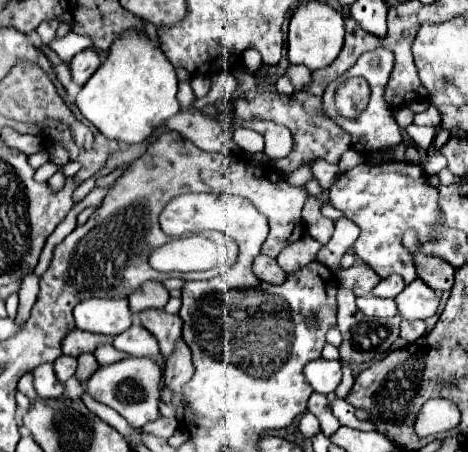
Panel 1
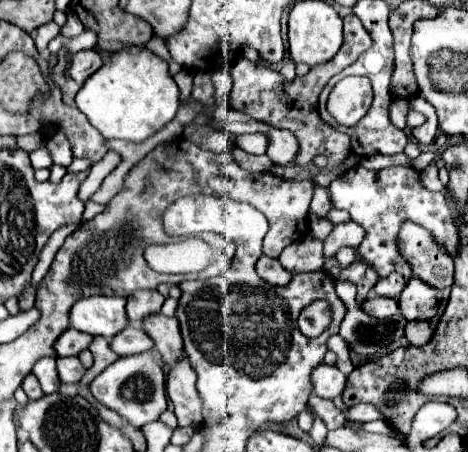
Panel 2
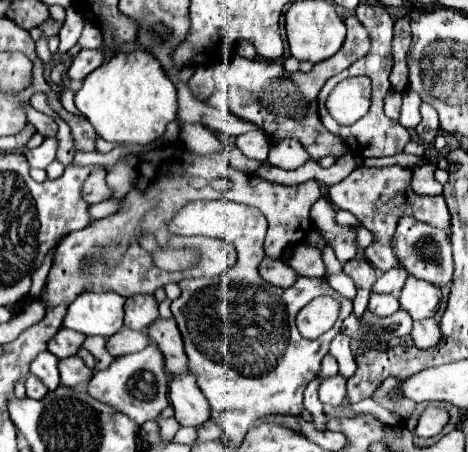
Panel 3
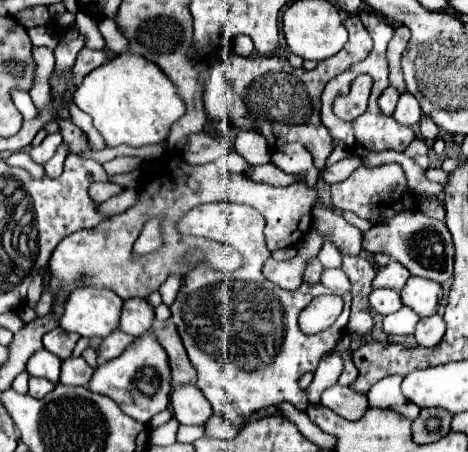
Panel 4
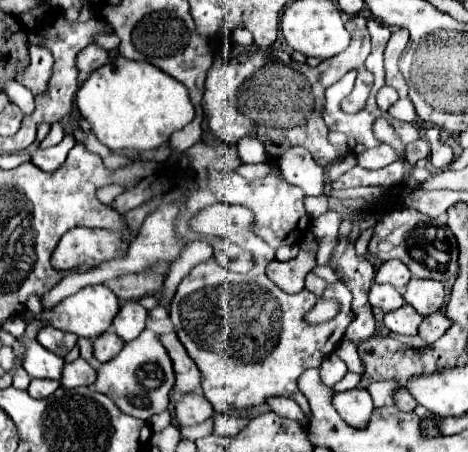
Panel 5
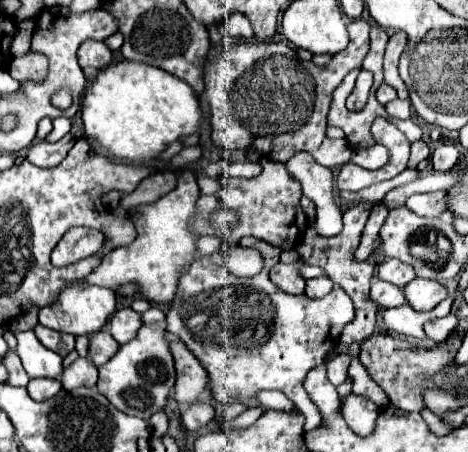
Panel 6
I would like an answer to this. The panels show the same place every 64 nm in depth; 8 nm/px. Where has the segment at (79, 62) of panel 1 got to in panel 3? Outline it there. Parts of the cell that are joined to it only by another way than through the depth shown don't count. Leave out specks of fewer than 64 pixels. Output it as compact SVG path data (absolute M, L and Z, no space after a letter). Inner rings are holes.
M80 50L68 68L68 76L72 80L84 80L90 72L94 72L98 66L102 66L104 54L100 50Z

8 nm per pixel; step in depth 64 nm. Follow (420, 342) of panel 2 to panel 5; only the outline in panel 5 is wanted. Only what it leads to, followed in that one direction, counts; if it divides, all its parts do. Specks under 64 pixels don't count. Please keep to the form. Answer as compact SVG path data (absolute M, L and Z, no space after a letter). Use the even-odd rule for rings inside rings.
M434 312L432 316L426 316L422 320L422 324L418 326L418 336L426 344L434 344L440 336L444 336L444 332L448 328L450 328L450 320L446 316L442 316L442 312Z

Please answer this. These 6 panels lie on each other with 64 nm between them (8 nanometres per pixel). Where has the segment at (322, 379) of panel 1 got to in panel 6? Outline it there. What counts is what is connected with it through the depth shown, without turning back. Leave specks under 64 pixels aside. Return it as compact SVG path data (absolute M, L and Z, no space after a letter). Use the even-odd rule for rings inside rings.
M354 392L342 398L342 418L358 436L368 436L368 432L372 432L376 416L378 406L370 398L358 396Z

